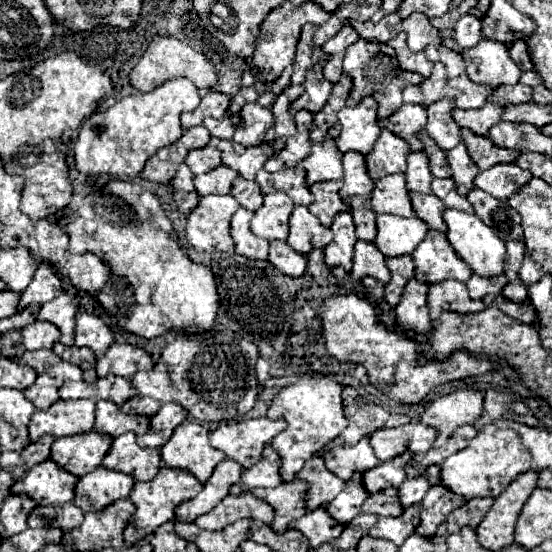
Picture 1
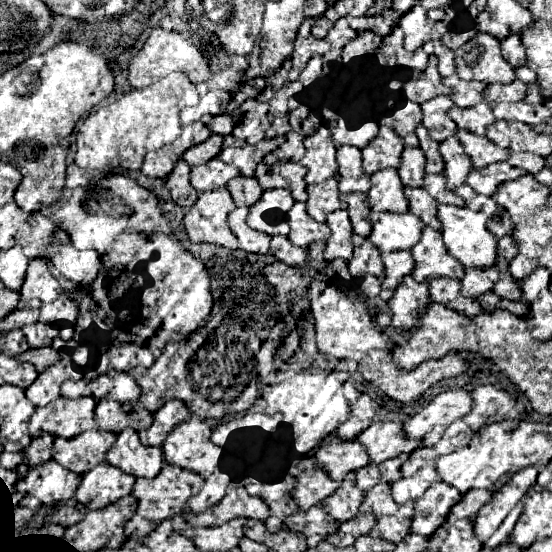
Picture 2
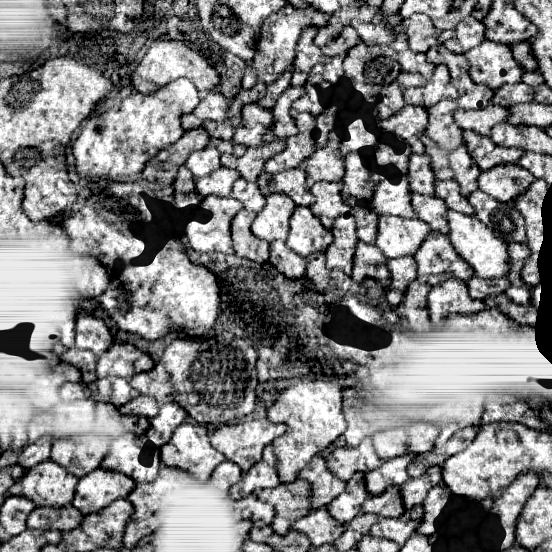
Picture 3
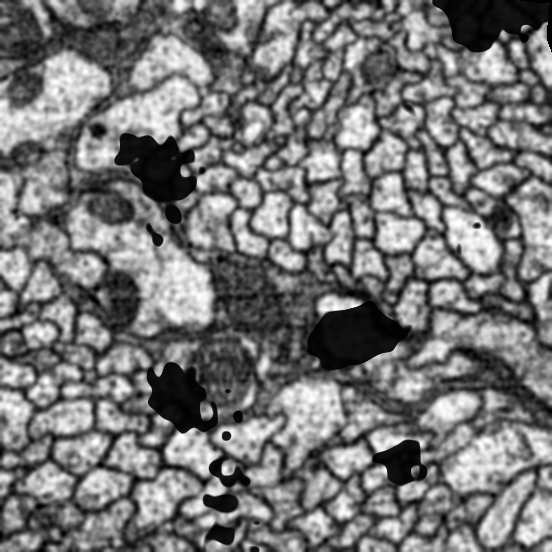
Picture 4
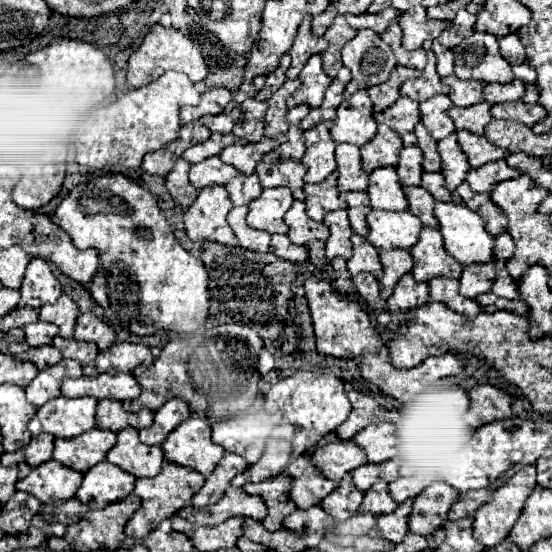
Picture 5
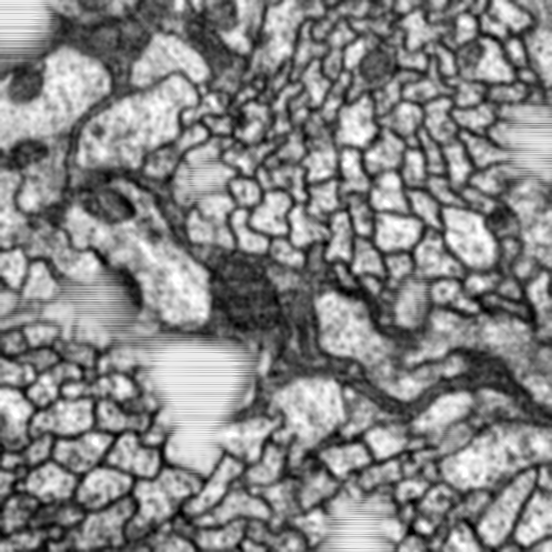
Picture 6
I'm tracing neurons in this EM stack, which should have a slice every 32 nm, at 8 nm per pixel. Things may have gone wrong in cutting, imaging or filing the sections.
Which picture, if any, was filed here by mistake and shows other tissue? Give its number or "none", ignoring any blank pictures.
none

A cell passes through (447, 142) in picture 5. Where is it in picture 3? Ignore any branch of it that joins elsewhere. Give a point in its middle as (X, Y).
(467, 173)

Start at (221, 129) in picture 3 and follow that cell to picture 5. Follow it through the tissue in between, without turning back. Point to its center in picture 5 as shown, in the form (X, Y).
(224, 124)

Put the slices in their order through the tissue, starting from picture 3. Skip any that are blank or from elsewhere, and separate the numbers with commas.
3, 1, 4, 6, 2, 5

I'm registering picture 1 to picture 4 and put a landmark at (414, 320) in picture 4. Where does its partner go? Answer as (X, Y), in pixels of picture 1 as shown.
(414, 320)

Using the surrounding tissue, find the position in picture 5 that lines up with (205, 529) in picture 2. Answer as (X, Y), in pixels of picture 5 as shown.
(205, 529)

